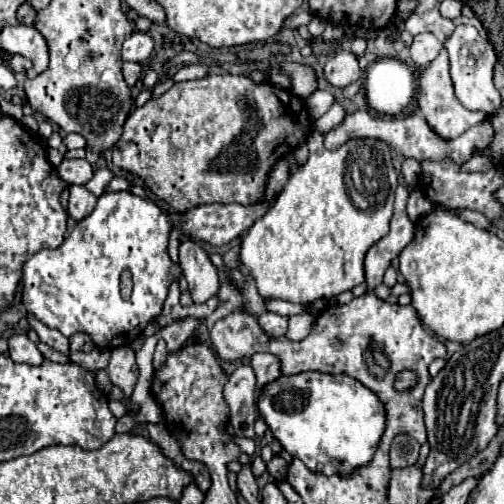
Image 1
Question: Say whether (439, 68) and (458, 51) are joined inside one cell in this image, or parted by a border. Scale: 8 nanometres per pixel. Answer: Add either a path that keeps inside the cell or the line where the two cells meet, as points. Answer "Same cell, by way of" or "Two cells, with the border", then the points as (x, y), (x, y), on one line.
Two cells, with the border (444, 47), (448, 50), (450, 75), (459, 102), (469, 110), (483, 111), (488, 115)

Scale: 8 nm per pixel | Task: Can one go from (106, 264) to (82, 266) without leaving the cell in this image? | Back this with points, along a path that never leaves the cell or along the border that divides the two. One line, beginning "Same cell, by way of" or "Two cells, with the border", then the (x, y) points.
Same cell, by way of (82, 267)

